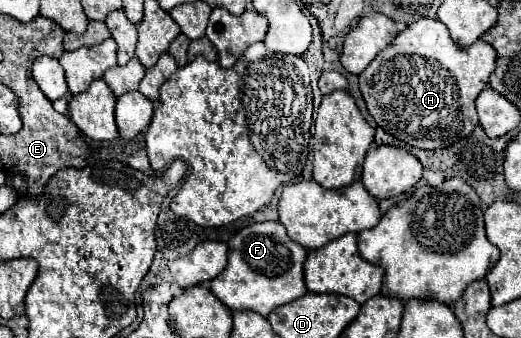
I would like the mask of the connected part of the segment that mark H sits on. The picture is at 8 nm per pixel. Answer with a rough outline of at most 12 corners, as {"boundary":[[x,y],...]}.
{"boundary":[[439,19],[401,31],[359,75],[389,135],[441,149],[479,123],[497,53]]}

